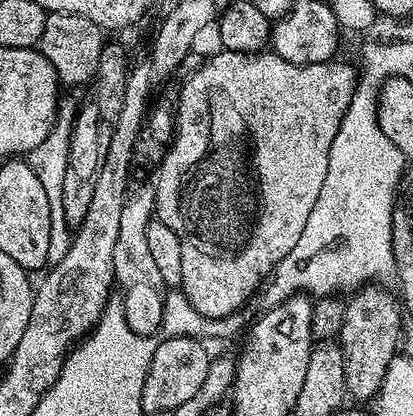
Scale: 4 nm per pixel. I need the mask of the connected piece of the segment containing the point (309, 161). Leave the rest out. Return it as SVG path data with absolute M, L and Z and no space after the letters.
M222 49L220 53L221 54L215 55L214 58L212 58L212 56L208 57L206 61L202 63L197 70L193 71L193 74L182 84L182 94L179 96L176 105L176 129L173 136L173 142L170 144L165 154L165 158L155 170L155 173L157 173L157 178L155 178L157 194L155 211L156 221L167 224L167 228L171 228L171 232L175 232L175 236L179 236L179 244L183 248L183 280L179 287L180 293L185 295L186 300L191 304L191 308L195 308L195 312L199 312L208 318L222 318L228 314L238 313L238 311L242 309L241 305L243 305L244 302L248 303L250 299L252 299L253 295L260 290L262 282L264 282L265 279L273 273L273 269L289 255L291 248L295 248L299 236L303 236L303 228L307 228L307 216L311 216L311 208L315 208L315 200L319 200L319 191L323 189L323 184L327 180L327 160L329 159L329 149L335 140L335 136L341 130L341 121L344 120L345 113L353 99L353 94L357 91L357 80L359 77L358 71L356 69L353 71L347 63L341 62L342 60L300 66L299 64L287 64L287 60L283 60L279 55L272 52L244 54L238 50Z

